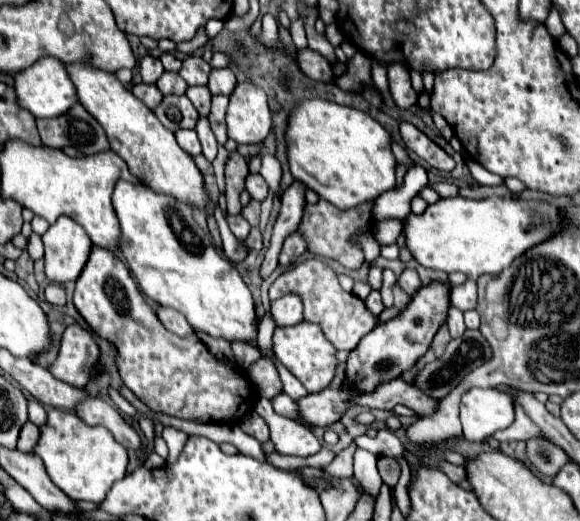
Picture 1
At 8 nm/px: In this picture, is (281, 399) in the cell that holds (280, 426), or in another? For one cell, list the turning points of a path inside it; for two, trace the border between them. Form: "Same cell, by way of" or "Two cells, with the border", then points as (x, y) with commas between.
Two cells, with the border (271, 400), (277, 415), (282, 415), (287, 417), (287, 419), (304, 424)

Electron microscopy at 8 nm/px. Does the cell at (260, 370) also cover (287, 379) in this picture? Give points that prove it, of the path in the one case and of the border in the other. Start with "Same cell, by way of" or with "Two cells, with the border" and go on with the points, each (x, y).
Two cells, with the border (262, 358), (269, 358), (275, 364), (275, 367), (277, 368), (277, 373), (281, 378), (282, 392)

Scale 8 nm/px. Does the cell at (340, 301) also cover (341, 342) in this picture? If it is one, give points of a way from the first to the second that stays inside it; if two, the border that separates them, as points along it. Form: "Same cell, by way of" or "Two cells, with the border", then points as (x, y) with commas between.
Same cell, by way of (342, 322)

